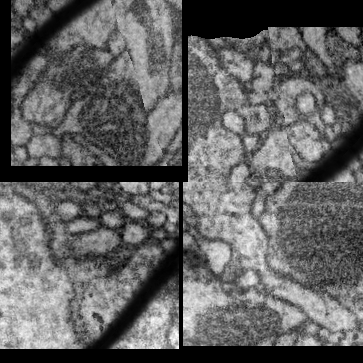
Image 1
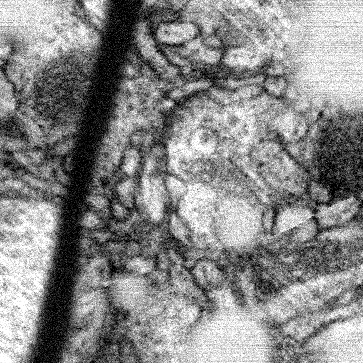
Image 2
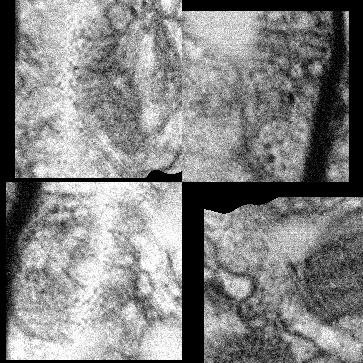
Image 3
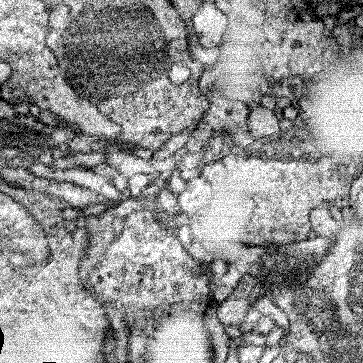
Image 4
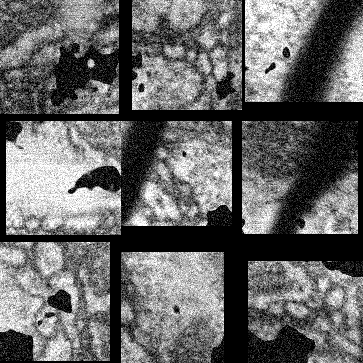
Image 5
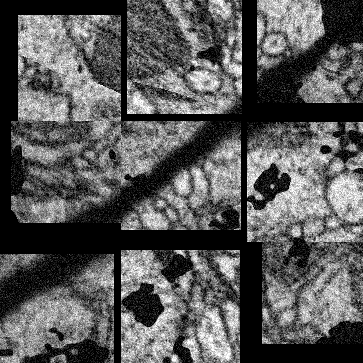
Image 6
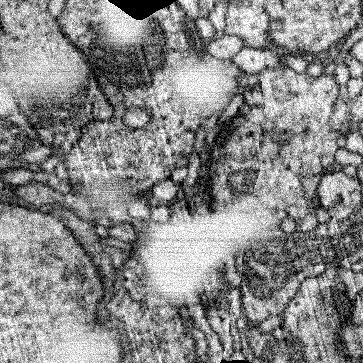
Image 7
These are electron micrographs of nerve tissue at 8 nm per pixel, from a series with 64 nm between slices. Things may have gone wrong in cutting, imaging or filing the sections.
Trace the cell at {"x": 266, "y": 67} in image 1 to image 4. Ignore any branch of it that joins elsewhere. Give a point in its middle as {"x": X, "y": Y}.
{"x": 210, "y": 24}

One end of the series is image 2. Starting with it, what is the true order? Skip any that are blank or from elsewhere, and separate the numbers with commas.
2, 5, 7, 6, 4, 3, 1

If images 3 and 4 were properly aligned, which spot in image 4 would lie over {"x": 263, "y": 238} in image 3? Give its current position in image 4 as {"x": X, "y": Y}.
{"x": 19, "y": 21}

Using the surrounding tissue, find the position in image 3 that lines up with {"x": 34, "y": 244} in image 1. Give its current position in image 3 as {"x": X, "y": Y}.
{"x": 206, "y": 87}

